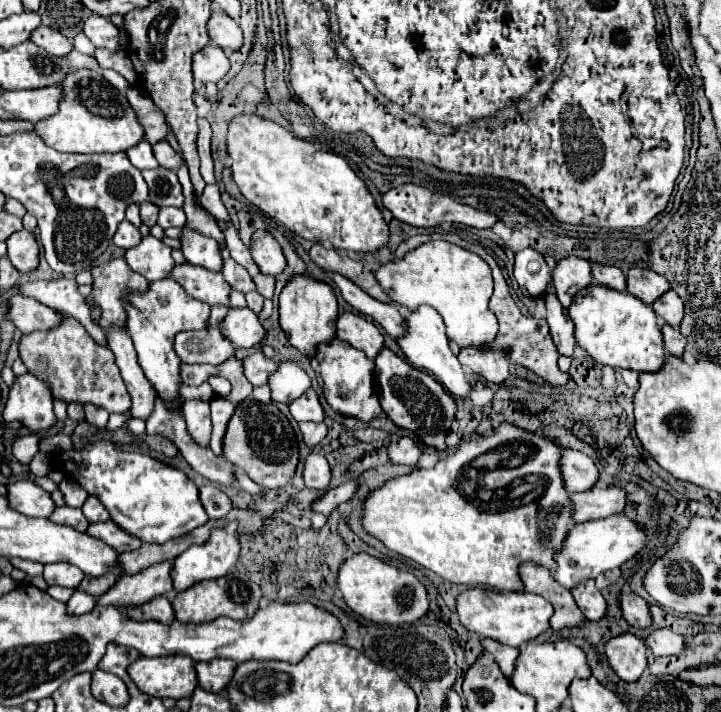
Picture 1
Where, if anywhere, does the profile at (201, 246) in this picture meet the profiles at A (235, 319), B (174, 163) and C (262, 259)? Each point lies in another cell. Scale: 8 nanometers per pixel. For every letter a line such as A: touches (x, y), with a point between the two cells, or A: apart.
A: apart
B: apart
C: apart

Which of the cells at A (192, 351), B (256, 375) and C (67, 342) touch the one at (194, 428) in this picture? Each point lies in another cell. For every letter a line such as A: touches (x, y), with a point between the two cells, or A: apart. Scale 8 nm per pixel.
A: apart
B: apart
C: apart

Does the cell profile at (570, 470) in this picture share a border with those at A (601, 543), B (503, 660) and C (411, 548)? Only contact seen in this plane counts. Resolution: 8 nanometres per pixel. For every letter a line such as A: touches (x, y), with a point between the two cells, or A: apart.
A: apart
B: apart
C: touches (562, 472)

